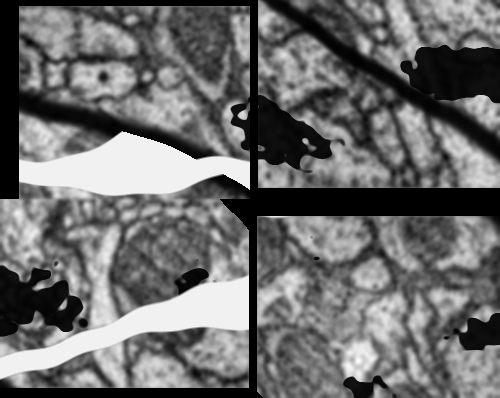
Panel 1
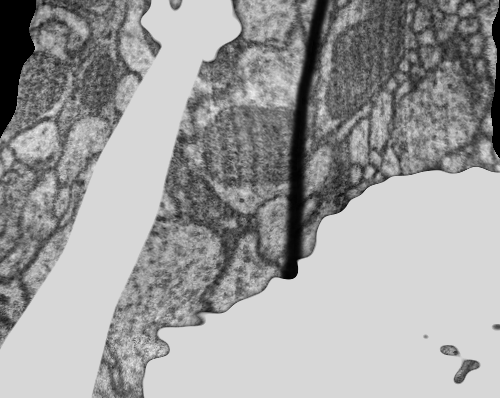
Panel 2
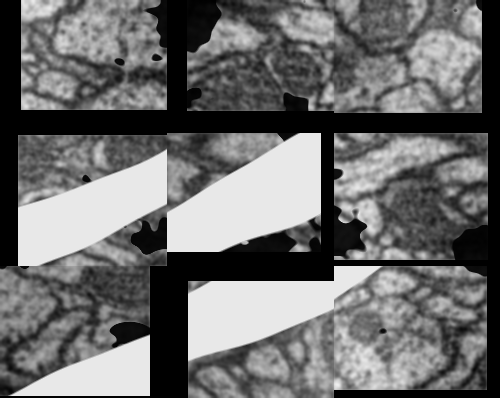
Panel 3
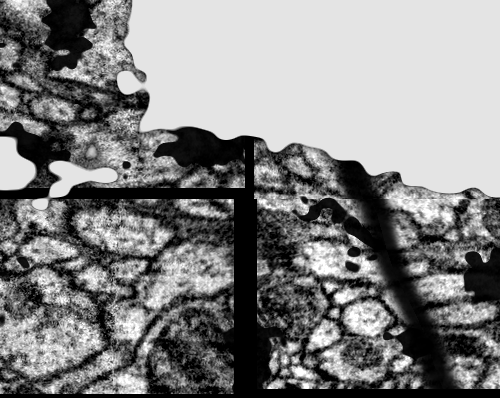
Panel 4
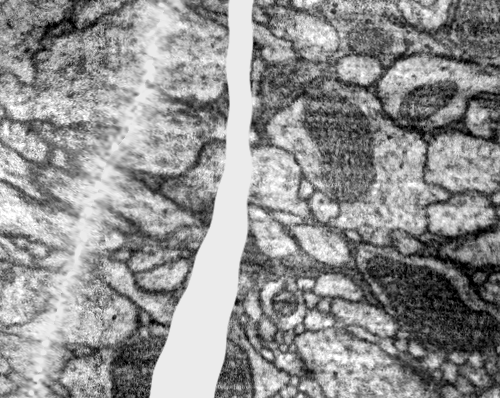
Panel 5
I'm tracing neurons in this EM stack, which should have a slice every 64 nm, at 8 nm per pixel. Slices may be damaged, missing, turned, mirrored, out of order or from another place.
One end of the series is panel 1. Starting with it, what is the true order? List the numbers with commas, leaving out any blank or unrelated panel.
1, 5, 2, 3, 4

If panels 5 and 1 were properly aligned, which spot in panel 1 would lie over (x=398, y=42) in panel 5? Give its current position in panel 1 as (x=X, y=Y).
(x=328, y=281)

